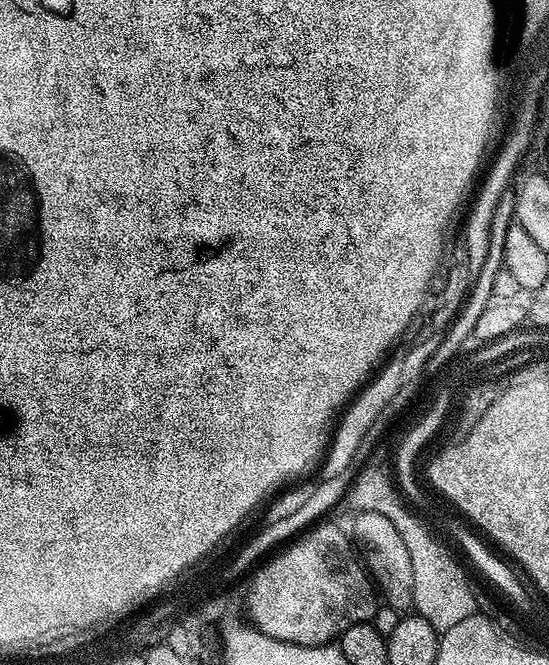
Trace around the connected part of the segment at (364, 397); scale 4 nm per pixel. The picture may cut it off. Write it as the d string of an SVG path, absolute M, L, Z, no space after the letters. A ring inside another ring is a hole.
M432 332L432 335L424 337L418 344L408 349L404 355L395 356L394 354L387 361L387 364L389 362L388 366L387 364L383 365L381 370L372 378L374 380L371 379L371 382L365 385L365 388L370 392L388 392L388 396L384 396L384 400L372 400L372 396L368 396L367 392L362 390L343 411L336 425L336 431L331 435L329 446L321 463L321 466L323 465L322 473L320 473L321 479L335 478L335 476L340 476L340 474L349 471L349 465L355 463L357 451L370 426L380 416L390 399L399 391L399 387L404 382L408 382L416 372L419 372L418 368L427 369L428 360L433 356L438 344L439 335ZM372 404L380 404L380 408L376 408L376 412L372 412Z

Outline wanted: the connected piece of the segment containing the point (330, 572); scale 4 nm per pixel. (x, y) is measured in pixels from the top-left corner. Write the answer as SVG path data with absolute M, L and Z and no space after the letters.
M326 523L309 527L299 538L281 547L272 556L277 555L273 560L265 559L255 569L256 577L248 588L247 619L262 634L282 642L301 644L304 648L318 648L321 644L332 644L343 632L350 630L350 626L371 621L378 607L377 589L369 573L362 567L349 537L344 537L342 529Z

